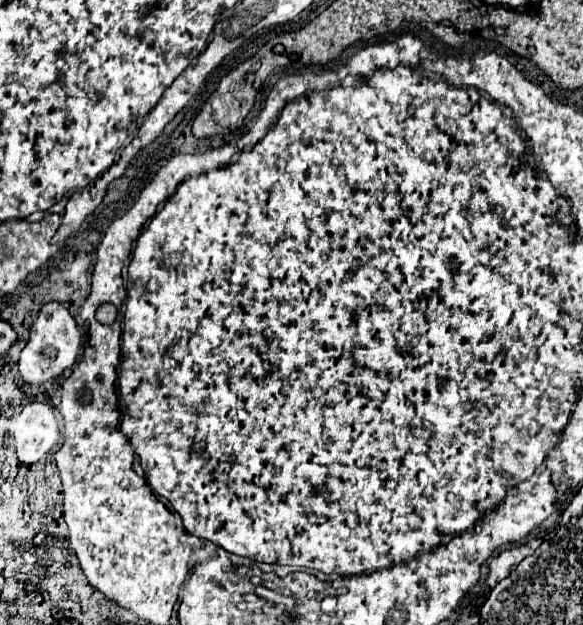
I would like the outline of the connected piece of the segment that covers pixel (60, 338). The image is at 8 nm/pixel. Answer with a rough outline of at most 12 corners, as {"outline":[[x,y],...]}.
{"outline":[[47,302],[19,358],[21,378],[49,382],[77,360],[82,333]]}

